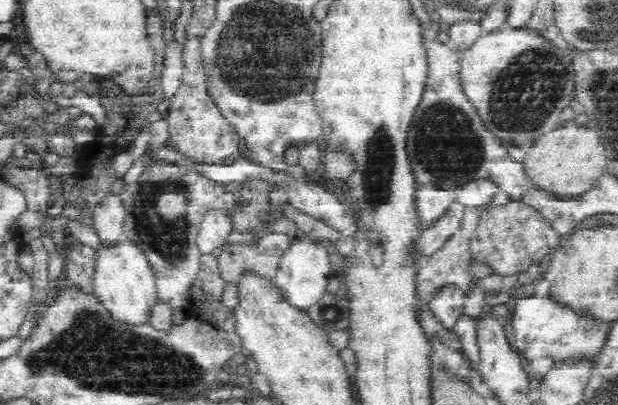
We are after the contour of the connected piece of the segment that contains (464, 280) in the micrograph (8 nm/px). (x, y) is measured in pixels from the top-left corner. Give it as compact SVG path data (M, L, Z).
M468 206L465 207L460 222L460 228L458 232L455 232L449 241L446 242L444 248L438 251L436 254L429 256L422 260L422 266L417 270L417 273L413 276L414 294L417 298L417 302L428 305L428 302L432 298L436 298L436 294L446 288L446 286L459 286L462 290L467 291L470 288L470 284L476 280L471 278L468 273L468 266L472 262L470 252L470 237L474 234L474 231L478 227L480 215L487 210L480 206Z

